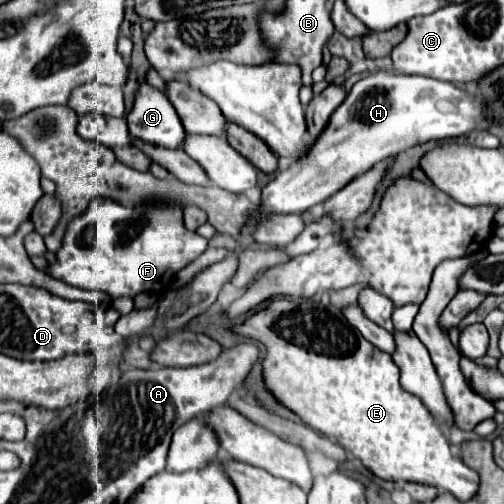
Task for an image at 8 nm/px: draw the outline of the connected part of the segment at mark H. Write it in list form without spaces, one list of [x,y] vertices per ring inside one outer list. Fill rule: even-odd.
[[[374,72],[362,80],[358,80],[352,90],[348,92],[346,100],[334,110],[334,116],[330,116],[326,128],[322,130],[322,136],[314,144],[310,144],[310,152],[302,156],[302,160],[294,160],[290,168],[284,172],[276,172],[274,178],[264,186],[262,190],[262,214],[300,214],[308,208],[322,204],[328,200],[334,192],[342,190],[354,176],[360,176],[362,172],[368,172],[374,164],[388,160],[412,146],[430,142],[430,140],[444,140],[454,138],[460,134],[466,134],[474,128],[488,130],[492,124],[484,116],[484,106],[476,96],[466,94],[452,86],[450,82],[426,78],[426,76],[402,76],[396,72]]]

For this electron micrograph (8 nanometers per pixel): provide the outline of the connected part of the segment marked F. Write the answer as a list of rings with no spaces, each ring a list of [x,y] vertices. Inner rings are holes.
[[[92,200],[86,214],[78,216],[66,230],[56,262],[46,266],[46,274],[84,290],[102,290],[112,298],[136,296],[140,292],[162,292],[172,278],[196,260],[208,246],[208,240],[190,232],[182,224],[178,204],[162,208],[122,208],[114,200]]]

